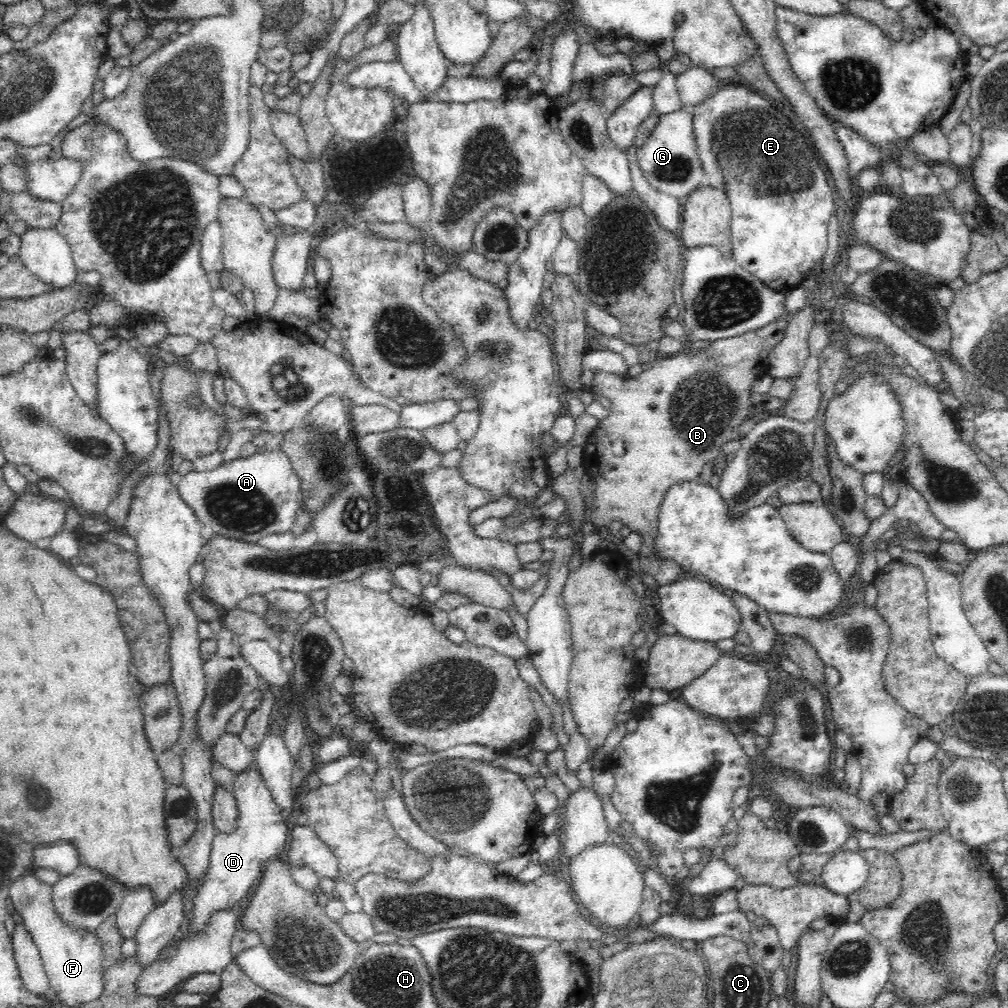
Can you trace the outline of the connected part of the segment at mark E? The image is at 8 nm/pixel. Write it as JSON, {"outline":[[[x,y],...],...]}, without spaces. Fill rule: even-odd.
{"outline":[[[723,82],[712,94],[708,94],[703,102],[694,108],[689,109],[694,119],[694,134],[696,135],[696,144],[702,167],[704,167],[705,183],[716,190],[724,192],[731,203],[731,241],[732,257],[734,262],[744,270],[751,272],[758,280],[761,280],[768,288],[773,288],[776,292],[788,292],[790,288],[802,284],[806,278],[813,277],[813,268],[817,260],[826,256],[828,244],[828,220],[834,212],[834,200],[836,194],[834,188],[830,186],[831,179],[829,173],[820,166],[816,160],[814,152],[810,150],[810,144],[806,142],[804,136],[796,136],[794,128],[790,126],[790,120],[780,114],[772,104],[768,102],[766,96],[756,90],[752,90],[747,82],[730,83]]]}

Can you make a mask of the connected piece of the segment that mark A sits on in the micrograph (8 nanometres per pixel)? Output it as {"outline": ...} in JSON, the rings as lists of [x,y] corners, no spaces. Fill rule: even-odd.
{"outline":[[[279,450],[223,462],[211,471],[193,470],[177,484],[182,500],[214,534],[256,543],[267,534],[288,532],[298,510],[301,480],[290,459]]]}

